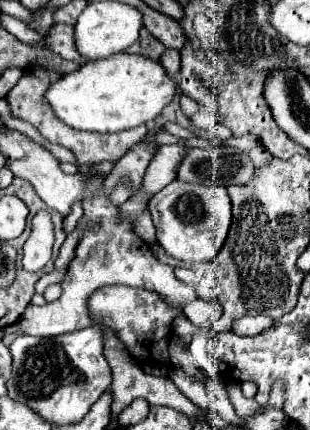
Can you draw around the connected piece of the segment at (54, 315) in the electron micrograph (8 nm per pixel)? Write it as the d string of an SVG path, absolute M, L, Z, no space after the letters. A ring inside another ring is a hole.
M152 131L140 141L136 143L122 159L118 159L118 163L114 165L112 173L106 177L108 187L104 187L104 191L100 193L100 197L94 197L86 203L82 203L84 207L84 217L88 217L90 221L94 221L94 227L88 229L78 247L76 247L76 255L68 265L68 273L64 279L64 293L58 301L46 303L44 307L36 307L30 305L24 315L20 317L20 321L16 323L16 327L24 333L24 335L36 335L36 337L54 337L54 335L62 335L62 333L70 333L76 329L84 329L88 325L96 325L86 309L86 299L104 285L128 285L128 287L150 287L150 291L158 293L164 297L164 301L168 301L172 307L182 309L186 303L196 299L196 293L190 285L180 283L174 277L174 269L170 265L162 265L150 251L150 247L136 235L132 233L132 227L126 219L118 221L118 207L108 203L108 195L112 193L114 185L120 181L120 177L128 177L132 181L132 189L136 191L142 175L156 151L156 145L148 143L148 137L152 135Z

